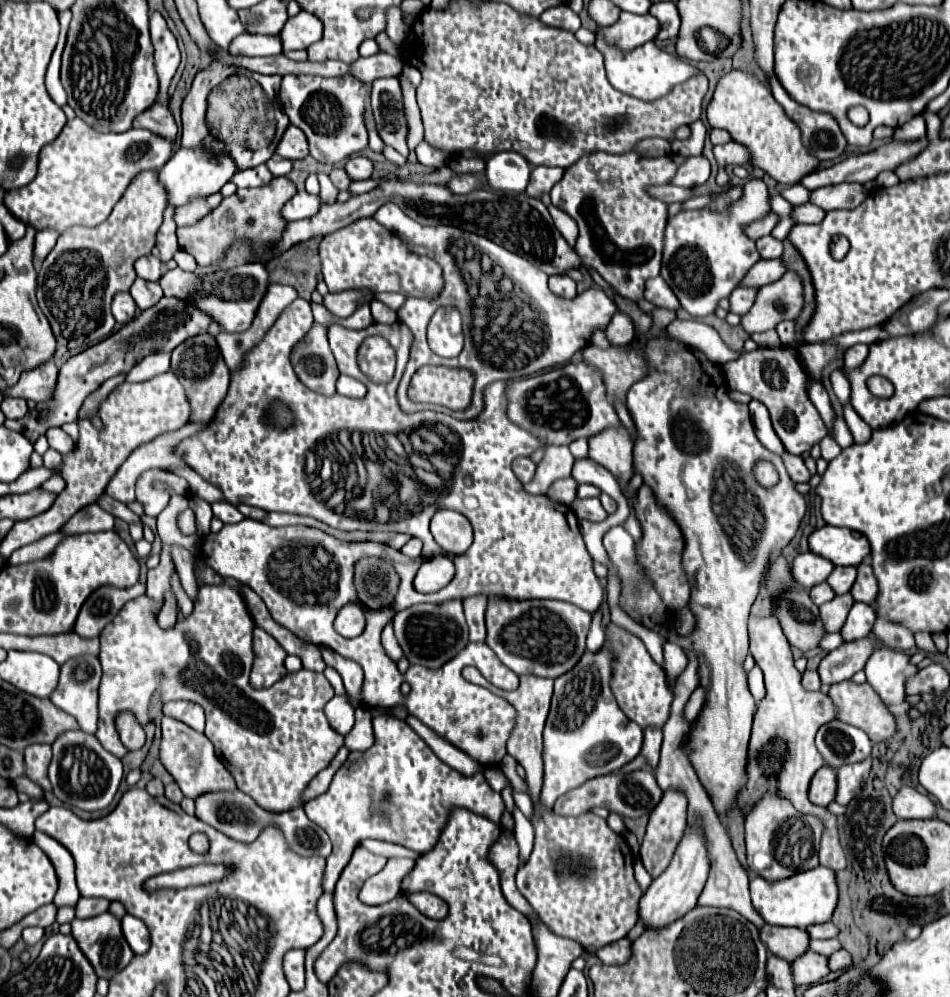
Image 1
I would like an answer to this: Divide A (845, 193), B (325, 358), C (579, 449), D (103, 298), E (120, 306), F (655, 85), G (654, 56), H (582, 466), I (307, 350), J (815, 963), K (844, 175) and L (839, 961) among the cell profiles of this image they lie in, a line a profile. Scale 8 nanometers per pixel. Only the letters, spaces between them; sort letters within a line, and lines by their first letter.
A
B I
C
D
E
F G
H
J
K
L

